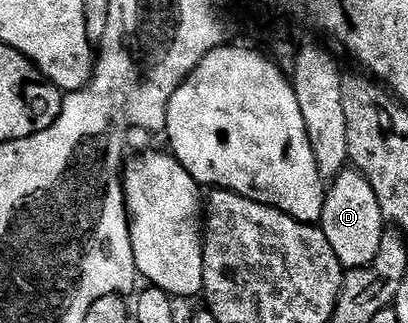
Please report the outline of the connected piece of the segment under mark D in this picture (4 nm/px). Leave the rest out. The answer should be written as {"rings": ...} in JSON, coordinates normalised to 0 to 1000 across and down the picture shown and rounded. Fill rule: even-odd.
{"rings":[[[841,526],[811,548],[794,598],[782,703],[794,709],[799,749],[809,755],[809,774],[819,774],[836,830],[860,836],[912,817],[946,715],[946,684],[917,613],[917,588],[885,533]]]}

